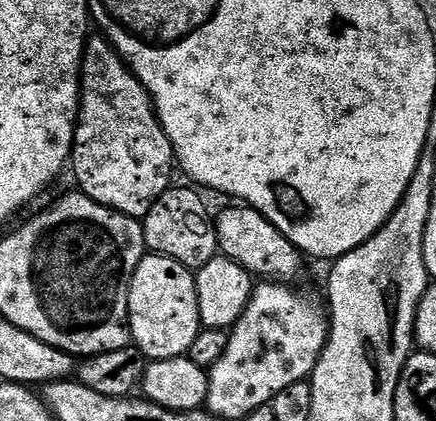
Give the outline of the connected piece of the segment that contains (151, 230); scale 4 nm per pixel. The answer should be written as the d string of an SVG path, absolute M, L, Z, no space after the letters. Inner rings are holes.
M171 186L159 197L156 205L152 205L141 224L147 252L172 257L172 261L180 261L180 265L196 273L219 254L218 229L212 211L210 215L205 201L197 195L199 192L193 186L190 187Z

